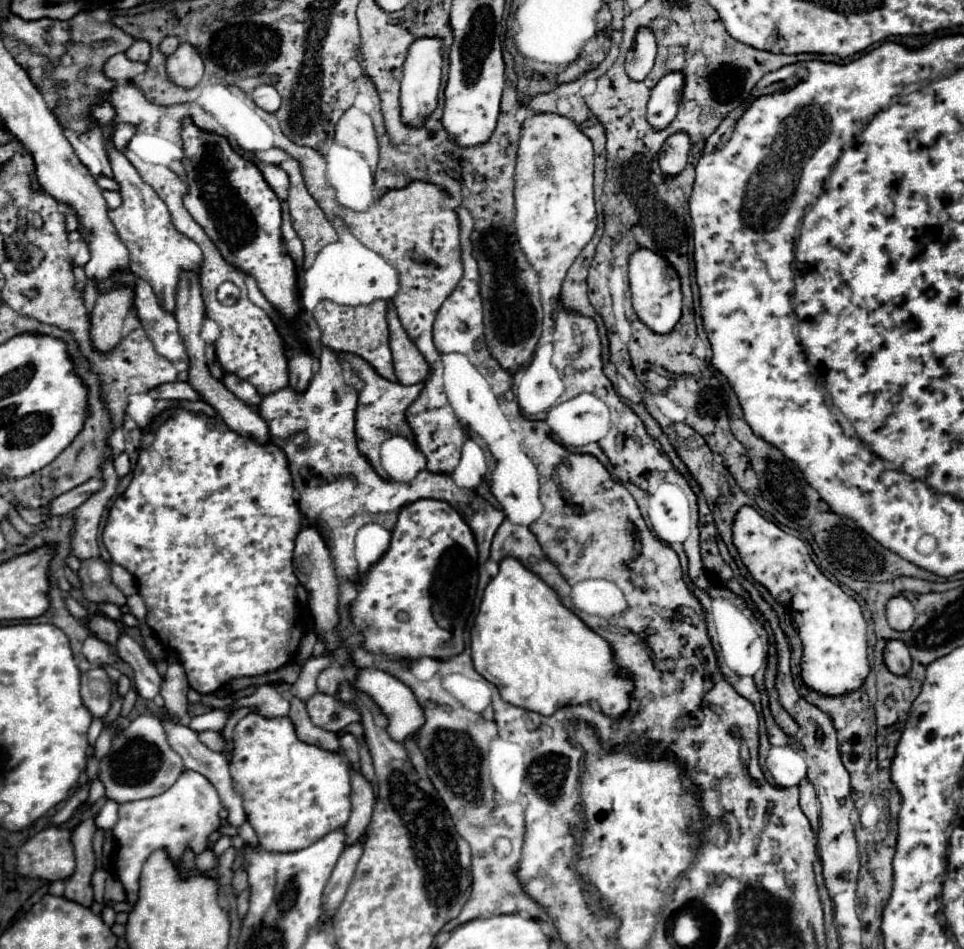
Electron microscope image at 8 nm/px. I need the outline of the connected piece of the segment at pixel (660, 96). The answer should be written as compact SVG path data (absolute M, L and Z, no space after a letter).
M681 70L665 74L651 92L647 106L647 120L653 128L665 128L677 114L683 98L685 74Z

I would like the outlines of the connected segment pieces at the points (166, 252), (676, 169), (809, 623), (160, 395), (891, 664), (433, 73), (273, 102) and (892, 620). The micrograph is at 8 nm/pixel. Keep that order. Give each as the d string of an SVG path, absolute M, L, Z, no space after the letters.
M101 100L97 104L91 106L91 116L97 120L97 124L101 126L101 132L105 136L105 150L113 168L113 178L119 182L121 186L121 196L123 196L123 204L115 210L109 210L109 220L117 230L119 240L127 246L131 262L129 262L129 270L147 280L153 288L153 292L157 294L161 306L169 312L175 310L175 290L177 290L177 282L179 282L179 272L181 270L197 270L201 266L203 254L199 250L199 246L189 240L185 234L181 234L169 216L167 204L157 196L157 192L143 182L143 178L139 176L139 172L133 168L133 164L125 158L123 152L119 152L113 144L113 120L117 116L113 104L109 100Z
M687 132L671 134L665 140L663 148L659 150L659 166L661 166L663 174L665 176L679 174L687 164L689 150L691 150L691 140L689 140Z
M741 508L735 516L733 542L751 576L763 584L775 600L787 604L803 642L801 676L805 684L827 696L855 690L869 674L867 624L861 606L847 596L839 584L827 580L809 556L809 548L797 536L785 534L777 524L765 520L755 508Z
M171 382L171 384L161 384L149 392L155 400L201 400L201 394L191 388L189 382Z
M889 640L883 652L883 660L885 666L893 672L893 674L907 674L911 668L911 656L907 646L901 640Z
M423 36L417 38L407 52L405 64L403 64L403 78L401 78L401 110L403 110L403 120L409 124L423 124L423 120L435 110L437 106L437 94L439 94L439 84L441 84L441 66L443 66L443 56L441 56L443 40L437 36Z
M259 86L253 90L253 100L259 104L259 108L267 112L277 112L281 106L281 96L273 86Z
M893 596L887 602L887 622L893 630L909 630L915 620L913 604L905 596Z

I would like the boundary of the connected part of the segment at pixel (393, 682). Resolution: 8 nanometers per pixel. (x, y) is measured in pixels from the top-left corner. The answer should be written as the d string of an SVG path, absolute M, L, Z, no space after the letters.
M357 668L355 672L355 690L359 694L369 696L375 706L379 708L379 712L387 718L387 734L391 740L395 742L405 742L407 738L415 738L421 730L421 726L425 724L425 714L423 708L419 706L413 690L409 686L405 686L399 678L395 678L393 674L389 674L387 670L381 668Z

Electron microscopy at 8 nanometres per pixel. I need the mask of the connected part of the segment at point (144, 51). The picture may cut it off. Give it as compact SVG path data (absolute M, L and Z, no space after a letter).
M135 40L135 44L125 52L127 58L131 60L139 60L139 62L147 62L151 58L151 44L145 40Z

